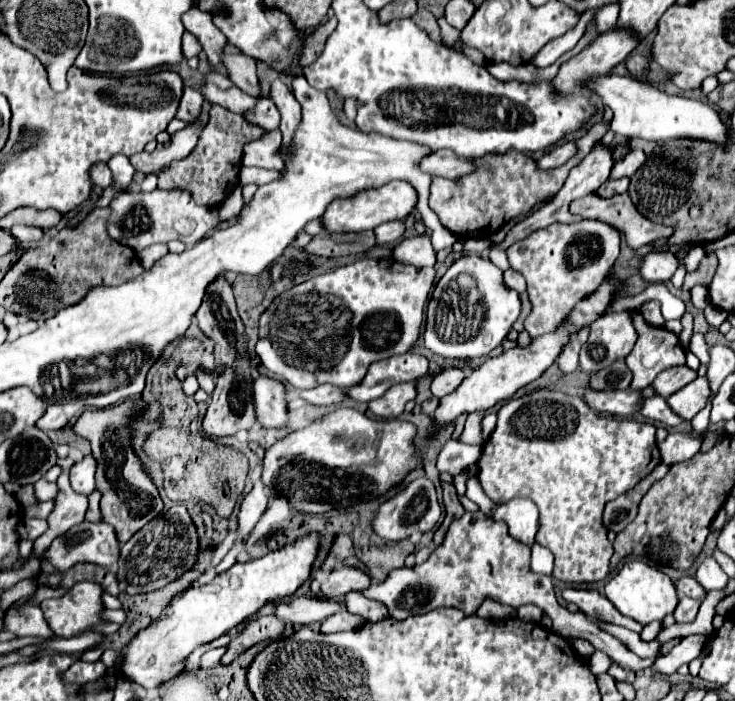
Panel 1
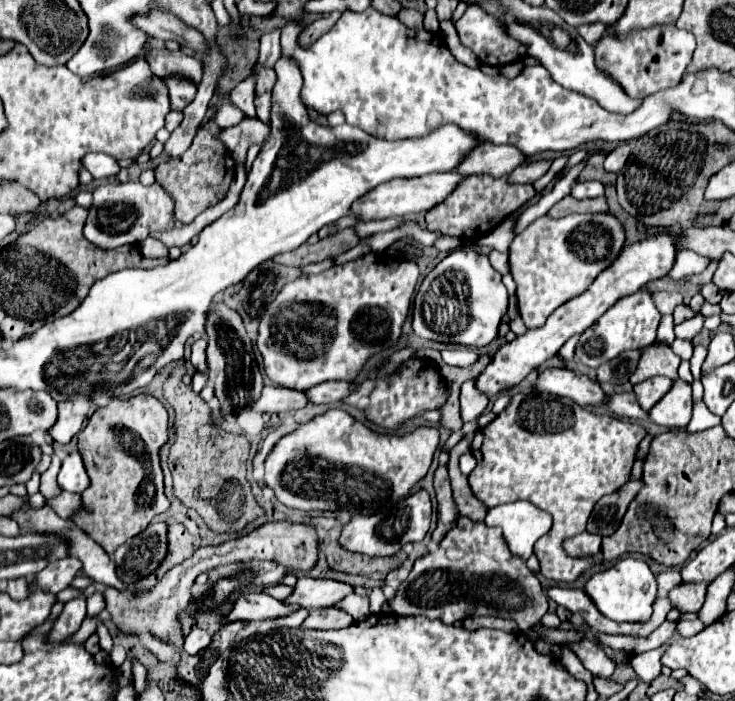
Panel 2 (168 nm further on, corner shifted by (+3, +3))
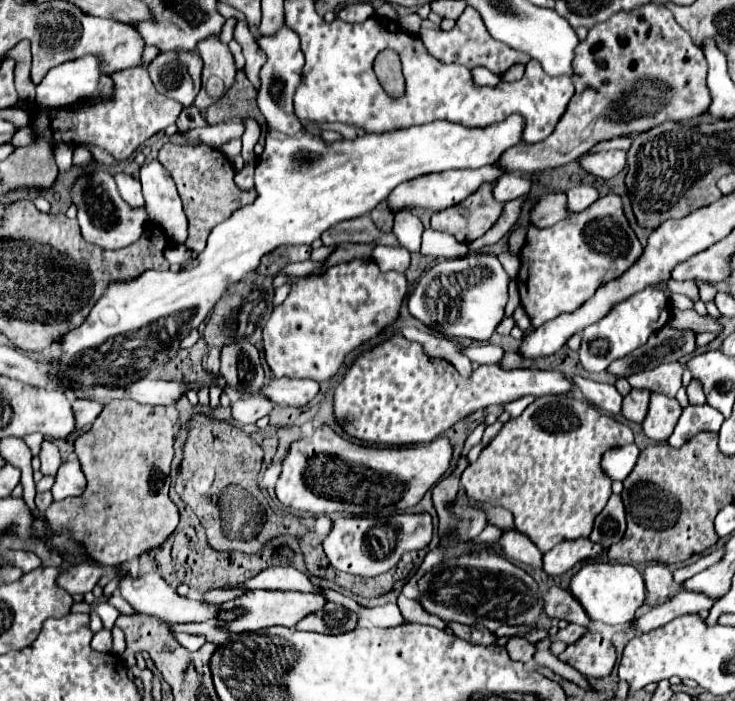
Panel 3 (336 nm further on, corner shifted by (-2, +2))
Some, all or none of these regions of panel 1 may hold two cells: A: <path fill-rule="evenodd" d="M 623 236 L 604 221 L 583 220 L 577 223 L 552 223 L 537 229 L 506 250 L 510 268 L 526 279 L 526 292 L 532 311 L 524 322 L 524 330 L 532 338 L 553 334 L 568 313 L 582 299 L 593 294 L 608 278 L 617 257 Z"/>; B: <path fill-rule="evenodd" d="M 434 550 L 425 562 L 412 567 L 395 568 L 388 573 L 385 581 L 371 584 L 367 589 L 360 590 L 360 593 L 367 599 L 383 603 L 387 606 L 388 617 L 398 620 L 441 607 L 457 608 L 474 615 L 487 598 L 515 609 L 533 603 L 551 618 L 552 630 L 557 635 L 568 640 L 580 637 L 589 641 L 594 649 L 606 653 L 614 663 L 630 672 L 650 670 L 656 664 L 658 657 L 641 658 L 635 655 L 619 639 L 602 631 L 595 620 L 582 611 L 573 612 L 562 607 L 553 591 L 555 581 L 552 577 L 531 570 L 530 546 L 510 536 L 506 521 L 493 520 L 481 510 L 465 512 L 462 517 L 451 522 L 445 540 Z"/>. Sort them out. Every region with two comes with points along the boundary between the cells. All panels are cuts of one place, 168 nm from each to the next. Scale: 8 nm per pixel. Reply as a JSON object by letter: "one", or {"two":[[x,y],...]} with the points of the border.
{"A":"one","B":"one"}

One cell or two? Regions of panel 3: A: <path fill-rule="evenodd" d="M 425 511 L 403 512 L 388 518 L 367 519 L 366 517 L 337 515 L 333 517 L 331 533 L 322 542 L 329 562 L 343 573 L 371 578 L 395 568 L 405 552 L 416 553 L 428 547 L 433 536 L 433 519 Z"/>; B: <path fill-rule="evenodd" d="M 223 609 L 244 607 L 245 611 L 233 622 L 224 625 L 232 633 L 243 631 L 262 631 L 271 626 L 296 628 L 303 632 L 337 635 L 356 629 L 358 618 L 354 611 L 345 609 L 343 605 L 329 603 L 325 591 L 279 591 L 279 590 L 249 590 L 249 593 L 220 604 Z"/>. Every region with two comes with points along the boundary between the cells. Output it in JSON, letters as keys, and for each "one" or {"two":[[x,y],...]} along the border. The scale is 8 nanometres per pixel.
{"A":"one","B":{"two":[[327,601],[315,612],[307,614],[296,627]]}}

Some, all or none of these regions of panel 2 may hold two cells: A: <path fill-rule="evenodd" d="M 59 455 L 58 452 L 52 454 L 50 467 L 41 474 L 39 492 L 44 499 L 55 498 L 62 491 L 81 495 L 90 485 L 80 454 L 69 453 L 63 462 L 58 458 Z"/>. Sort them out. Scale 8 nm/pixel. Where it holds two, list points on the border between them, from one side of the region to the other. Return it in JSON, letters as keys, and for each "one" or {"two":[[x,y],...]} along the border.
{"A":{"two":[[61,462],[56,476],[56,483],[63,490]]}}

